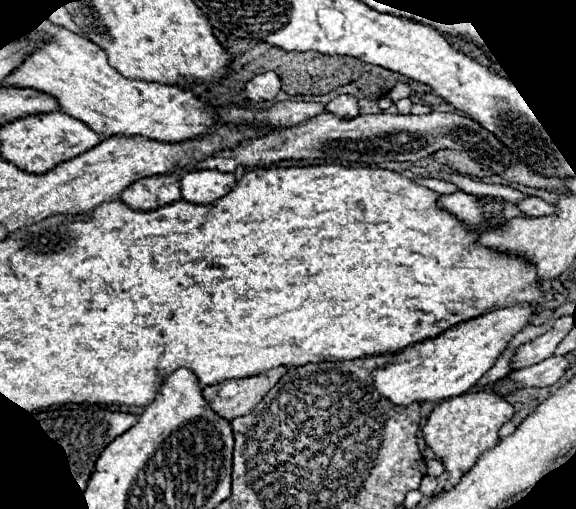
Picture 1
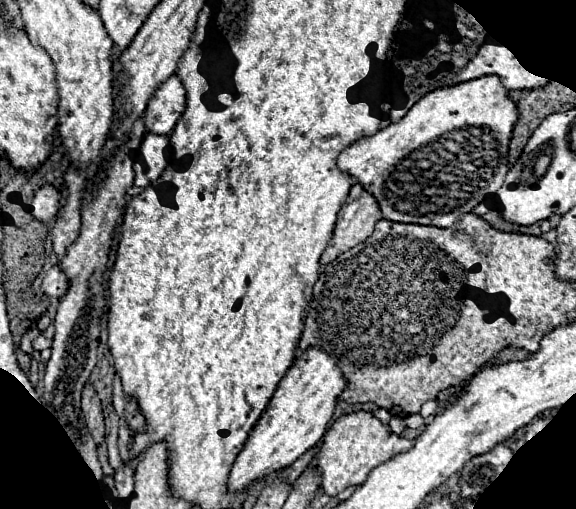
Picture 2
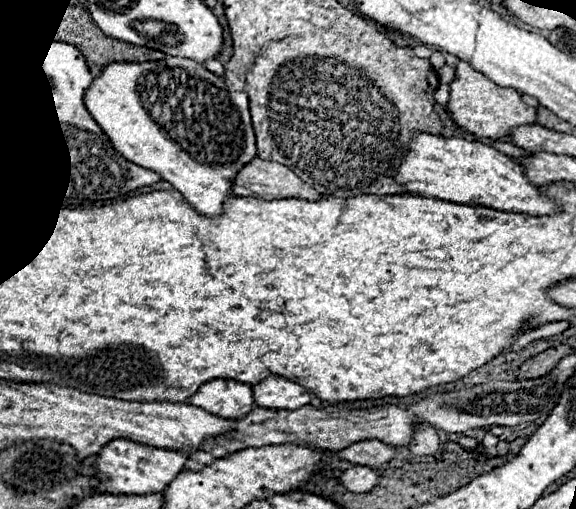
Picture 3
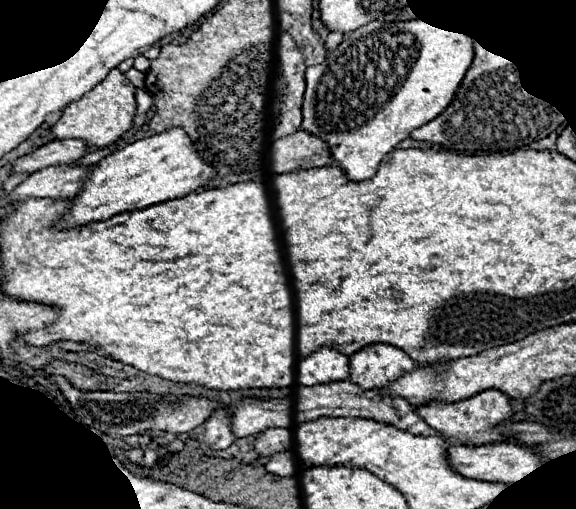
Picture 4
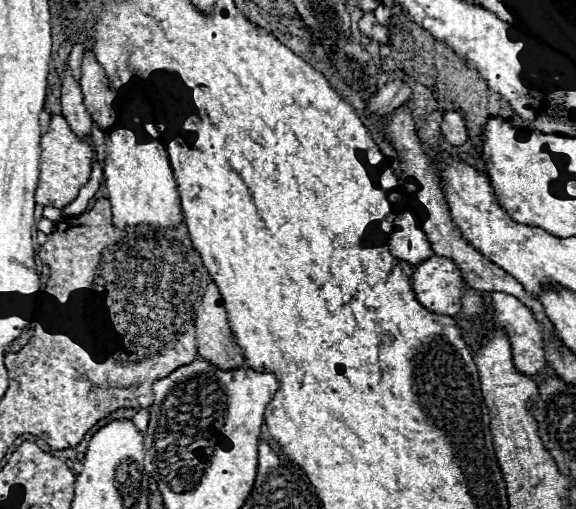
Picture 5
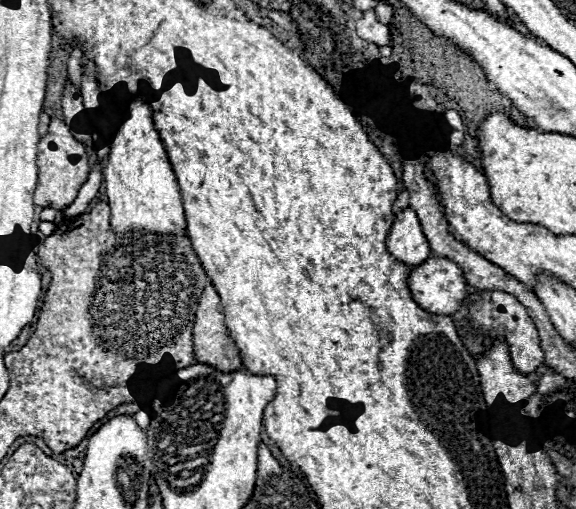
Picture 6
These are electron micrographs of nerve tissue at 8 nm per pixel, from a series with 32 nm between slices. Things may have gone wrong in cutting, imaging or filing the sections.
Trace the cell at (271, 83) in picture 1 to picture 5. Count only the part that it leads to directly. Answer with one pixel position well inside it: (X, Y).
(453, 128)

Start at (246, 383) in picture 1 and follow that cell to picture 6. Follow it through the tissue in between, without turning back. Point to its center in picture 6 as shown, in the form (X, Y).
(212, 345)

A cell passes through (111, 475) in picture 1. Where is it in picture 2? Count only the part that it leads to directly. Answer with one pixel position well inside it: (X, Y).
(448, 153)

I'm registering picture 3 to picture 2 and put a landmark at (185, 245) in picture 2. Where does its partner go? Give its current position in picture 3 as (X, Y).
(349, 334)

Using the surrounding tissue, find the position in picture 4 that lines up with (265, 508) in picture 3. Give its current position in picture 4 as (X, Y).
(352, 480)

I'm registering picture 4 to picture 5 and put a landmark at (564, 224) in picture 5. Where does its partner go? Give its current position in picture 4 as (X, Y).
(392, 505)

